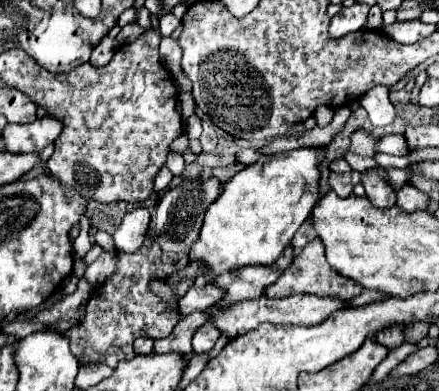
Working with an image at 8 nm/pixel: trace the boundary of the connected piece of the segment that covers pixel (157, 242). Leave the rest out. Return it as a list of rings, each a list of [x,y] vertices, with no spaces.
[[[200,174],[196,178],[180,176],[176,186],[178,188],[168,188],[152,210],[150,228],[142,244],[146,248],[146,254],[118,252],[114,274],[104,284],[94,288],[86,306],[84,320],[68,330],[70,350],[80,360],[80,364],[102,362],[110,368],[116,368],[120,360],[134,358],[132,344],[136,338],[164,338],[176,326],[176,308],[172,308],[172,304],[164,302],[158,294],[154,294],[150,290],[150,282],[168,282],[174,272],[190,264],[190,246],[198,240],[204,212],[220,196],[222,182],[212,174]]]

